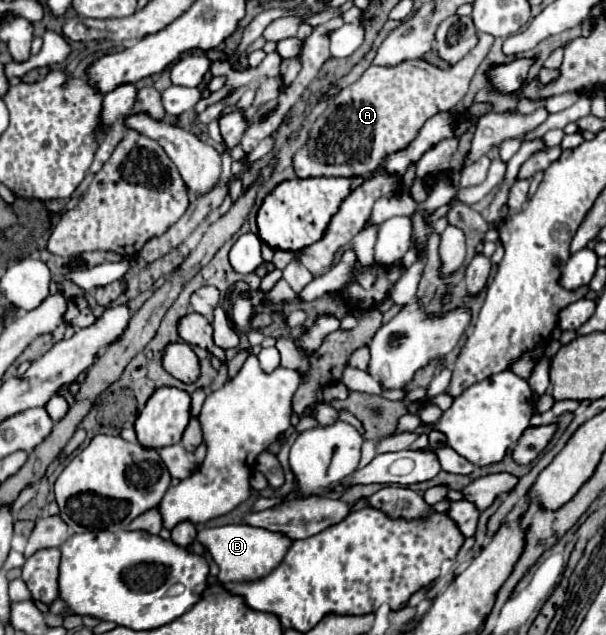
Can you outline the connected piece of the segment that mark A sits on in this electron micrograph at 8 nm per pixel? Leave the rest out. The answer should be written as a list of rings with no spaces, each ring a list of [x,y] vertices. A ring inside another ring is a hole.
[[[483,34],[479,44],[455,66],[441,70],[425,60],[405,60],[397,66],[369,66],[363,76],[345,86],[313,124],[309,142],[295,154],[293,168],[299,178],[317,176],[369,176],[389,154],[403,150],[419,128],[437,112],[455,108],[467,94],[477,66],[493,46],[493,36]]]

